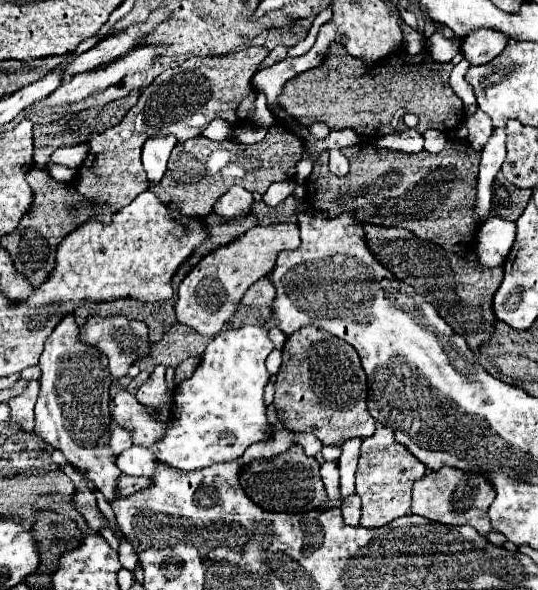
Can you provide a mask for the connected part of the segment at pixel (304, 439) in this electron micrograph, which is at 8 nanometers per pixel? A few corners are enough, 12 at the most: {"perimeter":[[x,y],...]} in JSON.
{"perimeter":[[296,432],[294,441],[309,457],[321,452],[322,443],[311,433]]}

